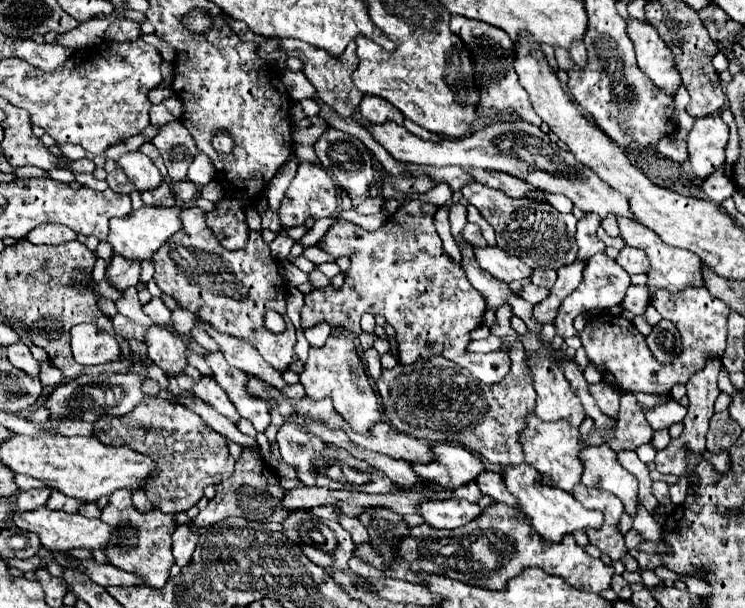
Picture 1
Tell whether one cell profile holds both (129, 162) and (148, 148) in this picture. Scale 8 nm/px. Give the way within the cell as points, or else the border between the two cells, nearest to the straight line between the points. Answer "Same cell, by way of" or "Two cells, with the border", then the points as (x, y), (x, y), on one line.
Two cells, with the border (139, 150), (143, 155), (148, 156), (148, 158), (152, 160), (152, 162), (156, 165), (156, 168), (158, 168), (158, 170), (162, 173), (164, 180)

